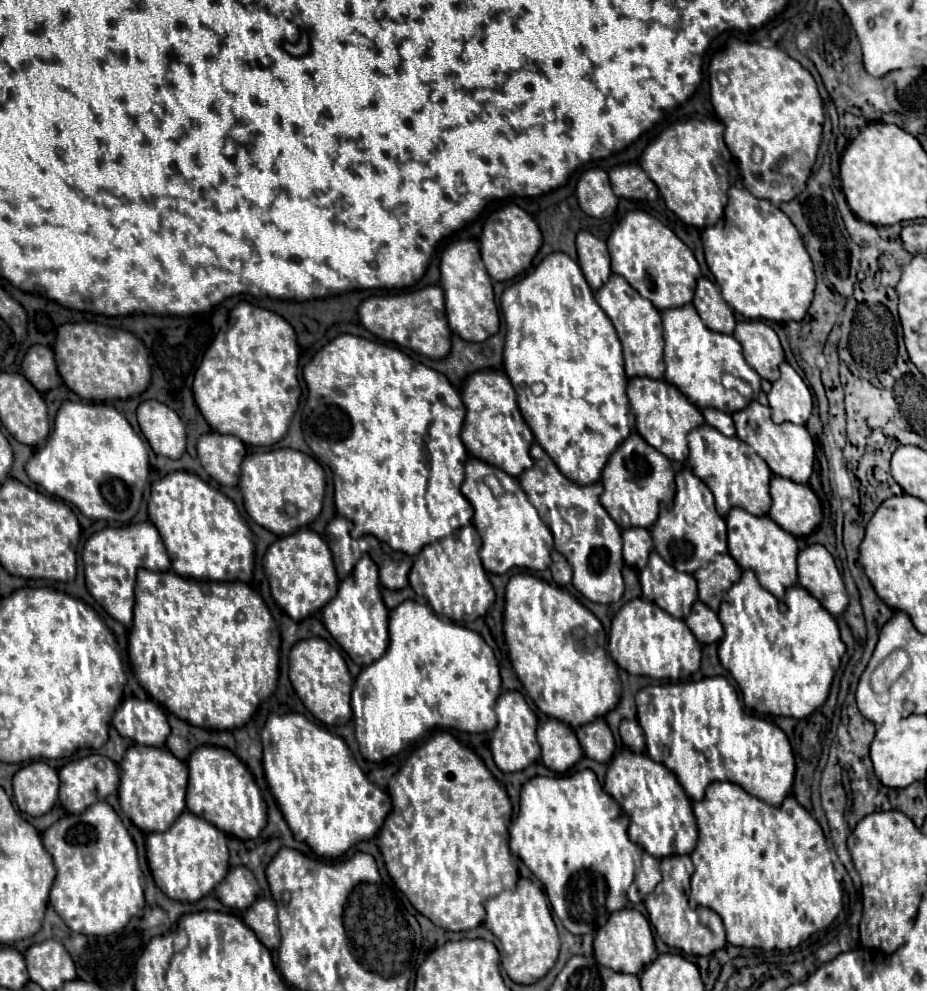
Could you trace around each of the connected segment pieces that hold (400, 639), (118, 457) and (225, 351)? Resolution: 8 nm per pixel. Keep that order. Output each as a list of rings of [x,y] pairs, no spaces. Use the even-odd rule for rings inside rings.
[[[403,601],[389,613],[389,647],[385,655],[365,667],[353,685],[351,705],[360,752],[367,761],[381,763],[383,759],[393,757],[405,747],[421,741],[423,735],[437,731],[493,731],[497,723],[495,703],[499,695],[499,665],[491,647],[481,639],[479,633],[449,619],[437,617],[427,605]]]
[[[65,401],[57,411],[53,433],[49,435],[45,447],[37,449],[27,461],[25,471],[33,483],[43,487],[49,495],[75,505],[85,517],[95,521],[107,519],[127,523],[137,513],[143,497],[143,487],[149,477],[149,455],[143,439],[133,431],[133,427],[115,407],[105,403]]]
[[[239,303],[231,313],[229,313],[229,321],[227,321],[227,327],[217,333],[215,341],[209,345],[209,349],[205,351],[203,355],[203,363],[199,365],[197,373],[195,373],[195,381],[193,381],[193,395],[195,395],[195,403],[201,411],[201,415],[205,417],[205,421],[209,423],[209,427],[215,431],[215,433],[221,433],[221,435],[233,435],[237,439],[241,439],[243,443],[247,445],[253,445],[253,447],[271,447],[275,443],[279,443],[285,435],[287,435],[287,429],[289,429],[289,423],[291,423],[291,417],[299,405],[299,397],[301,397],[301,387],[299,387],[299,381],[297,381],[297,365],[299,365],[299,347],[297,347],[297,337],[295,337],[295,331],[293,327],[283,319],[279,317],[277,313],[271,313],[271,311],[265,311],[265,309],[259,309],[259,307],[253,307],[249,303]]]

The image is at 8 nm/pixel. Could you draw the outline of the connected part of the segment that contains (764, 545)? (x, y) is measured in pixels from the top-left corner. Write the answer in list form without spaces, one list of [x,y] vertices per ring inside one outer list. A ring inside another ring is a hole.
[[[731,509],[729,515],[725,517],[727,523],[727,543],[729,543],[729,555],[735,559],[735,563],[741,569],[751,569],[755,571],[759,583],[777,597],[781,611],[783,607],[783,595],[789,587],[797,585],[797,553],[799,553],[799,545],[797,539],[793,535],[789,535],[787,531],[781,531],[781,527],[777,527],[777,523],[773,523],[773,519],[765,517],[755,517],[751,513],[747,513],[745,509]]]

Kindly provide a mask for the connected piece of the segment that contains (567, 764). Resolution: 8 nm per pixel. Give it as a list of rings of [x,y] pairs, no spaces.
[[[547,719],[539,725],[537,741],[545,767],[555,773],[569,771],[583,757],[575,731],[557,719]]]

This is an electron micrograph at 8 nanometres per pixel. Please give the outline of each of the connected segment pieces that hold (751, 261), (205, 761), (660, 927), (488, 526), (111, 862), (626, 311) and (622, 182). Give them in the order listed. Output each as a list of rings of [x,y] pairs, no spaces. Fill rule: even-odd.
[[[731,187],[729,203],[725,207],[721,223],[703,229],[701,241],[707,267],[713,273],[723,299],[733,311],[737,311],[745,319],[767,319],[775,323],[801,321],[807,315],[815,291],[813,261],[805,251],[799,231],[793,227],[789,217],[779,207],[773,207],[765,199],[753,197],[745,187]]]
[[[199,747],[187,759],[189,787],[187,787],[187,809],[215,825],[219,831],[237,839],[255,839],[267,823],[265,801],[249,773],[249,769],[229,749],[221,747]]]
[[[677,855],[669,859],[661,859],[661,883],[657,883],[655,891],[645,897],[645,907],[649,913],[649,921],[655,927],[659,939],[667,943],[669,947],[675,947],[687,955],[711,955],[725,947],[725,927],[723,919],[707,909],[707,907],[689,907],[687,887],[689,887],[689,875],[693,875],[693,863],[689,855]]]
[[[471,459],[465,465],[465,481],[461,485],[461,493],[469,499],[469,503],[475,509],[473,525],[481,535],[483,547],[481,547],[481,561],[487,573],[503,575],[509,569],[529,569],[529,571],[543,571],[551,563],[551,551],[553,551],[553,535],[549,527],[539,517],[537,509],[529,503],[525,491],[521,491],[521,485],[515,477],[505,475],[505,471],[495,469],[487,465],[485,461]],[[493,473],[501,485],[503,495],[495,497],[491,489],[485,485],[485,477]]]
[[[93,803],[81,815],[65,815],[43,833],[43,845],[57,867],[51,905],[71,931],[111,935],[123,929],[131,917],[143,913],[145,881],[139,869],[137,849],[109,803]]]
[[[611,275],[609,281],[595,293],[599,307],[611,319],[619,341],[623,345],[625,373],[627,377],[649,377],[663,379],[665,363],[663,363],[663,333],[661,333],[661,313],[653,307],[651,301],[643,299],[621,275]]]
[[[619,165],[611,169],[609,181],[617,197],[637,199],[637,201],[645,201],[645,199],[655,201],[657,199],[655,183],[645,175],[645,171],[639,165]]]

